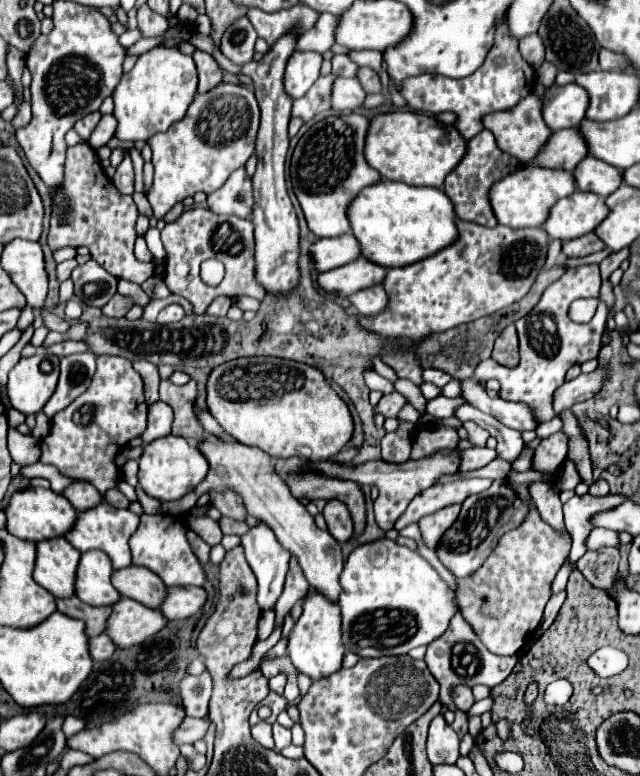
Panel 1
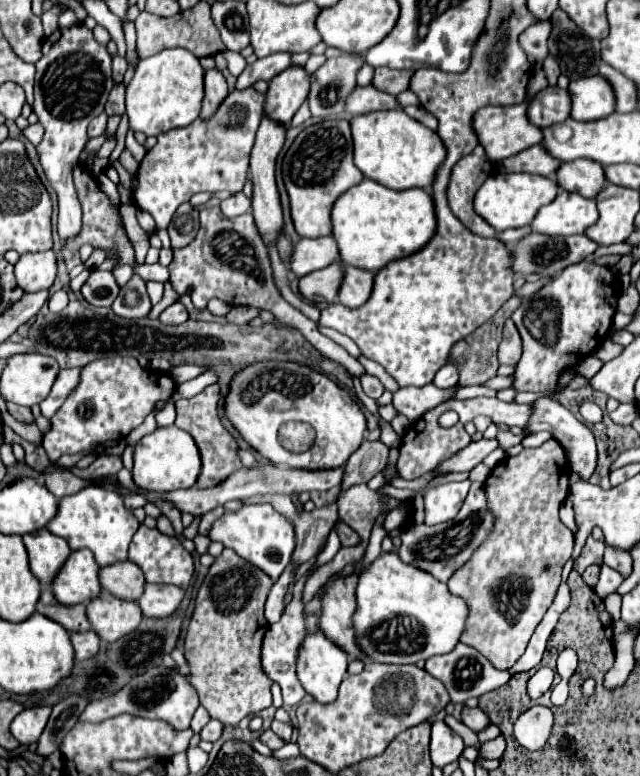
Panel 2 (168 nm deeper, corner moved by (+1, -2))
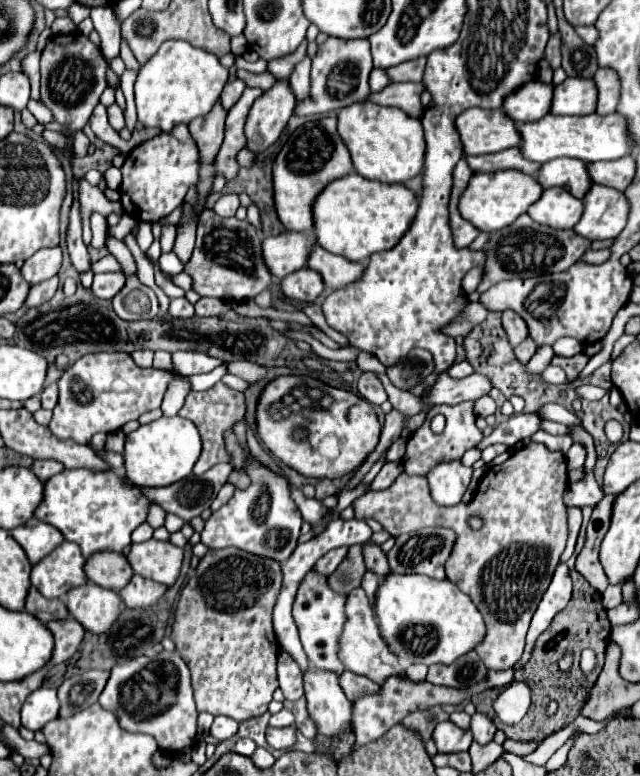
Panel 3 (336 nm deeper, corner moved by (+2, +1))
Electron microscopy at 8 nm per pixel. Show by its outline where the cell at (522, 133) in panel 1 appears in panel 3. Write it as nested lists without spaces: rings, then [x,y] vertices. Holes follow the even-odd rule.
[[[470,108],[454,124],[466,156],[494,154],[518,146],[516,124],[502,110]]]

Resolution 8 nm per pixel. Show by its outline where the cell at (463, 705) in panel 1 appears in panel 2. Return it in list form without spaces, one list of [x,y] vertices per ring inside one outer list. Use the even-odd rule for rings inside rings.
[[[463,705],[463,709],[461,709],[461,721],[463,721],[469,729],[473,729],[475,733],[489,725],[487,715],[485,715],[479,707],[467,707],[467,705]]]

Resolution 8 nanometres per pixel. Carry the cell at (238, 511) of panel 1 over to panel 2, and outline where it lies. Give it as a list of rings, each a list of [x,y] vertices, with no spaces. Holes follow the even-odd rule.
[[[209,385],[205,387],[199,395],[191,397],[191,399],[179,399],[175,401],[175,409],[177,409],[177,419],[175,425],[183,431],[187,431],[201,453],[201,461],[203,461],[203,469],[201,475],[195,483],[195,487],[199,489],[209,489],[209,487],[217,487],[219,483],[223,483],[231,473],[235,473],[237,469],[241,469],[241,461],[237,457],[237,443],[235,439],[223,429],[219,415],[217,415],[217,403],[221,399],[221,391],[219,385]]]

